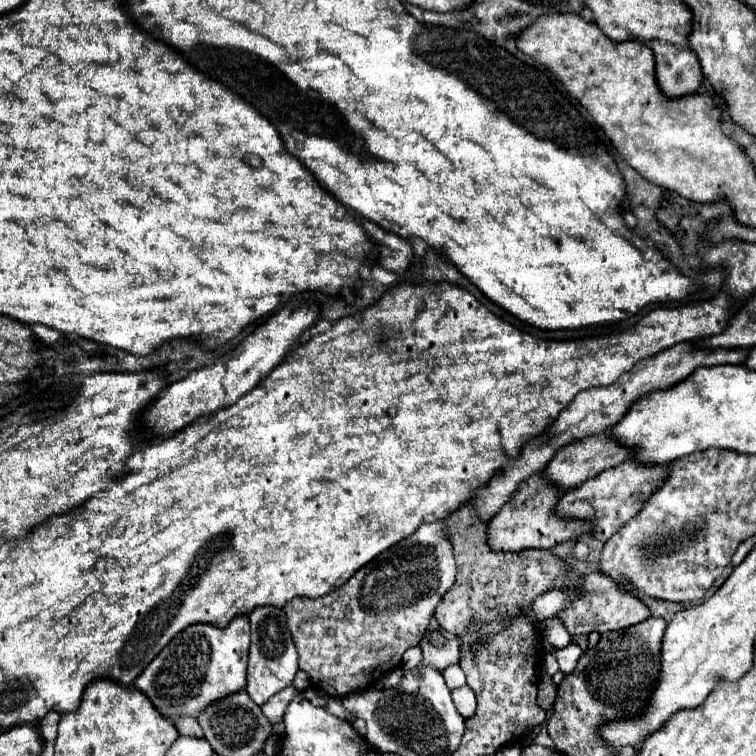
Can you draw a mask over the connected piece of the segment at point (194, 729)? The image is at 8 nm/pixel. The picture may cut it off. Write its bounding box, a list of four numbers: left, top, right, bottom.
[173,715,203,737]

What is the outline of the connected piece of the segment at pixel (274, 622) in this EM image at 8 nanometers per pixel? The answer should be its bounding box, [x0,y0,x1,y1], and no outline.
[246,605,299,703]

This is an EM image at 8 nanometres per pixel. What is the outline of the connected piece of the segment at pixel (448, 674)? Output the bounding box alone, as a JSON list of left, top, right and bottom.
[443,665,465,689]

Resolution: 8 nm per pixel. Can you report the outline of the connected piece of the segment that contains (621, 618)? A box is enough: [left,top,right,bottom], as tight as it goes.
[557,573,651,635]

